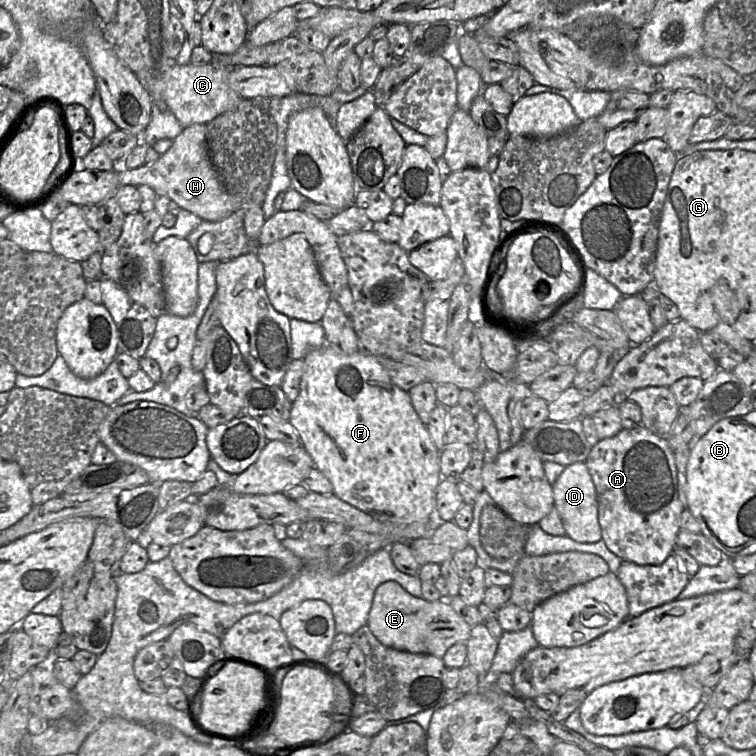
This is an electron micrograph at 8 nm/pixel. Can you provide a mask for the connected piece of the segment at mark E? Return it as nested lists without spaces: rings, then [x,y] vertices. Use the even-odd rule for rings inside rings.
[[[386,581],[375,590],[366,625],[387,647],[439,658],[442,658],[452,645],[466,642],[471,632],[471,626],[446,600],[427,601],[422,597],[415,597],[394,581]]]

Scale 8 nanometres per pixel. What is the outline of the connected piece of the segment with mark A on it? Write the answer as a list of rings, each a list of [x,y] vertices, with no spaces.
[[[643,425],[622,428],[615,436],[599,440],[585,460],[598,502],[598,521],[606,547],[622,560],[637,565],[660,565],[674,551],[683,509],[678,493],[677,467],[667,440]]]

